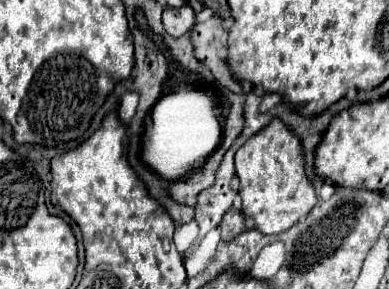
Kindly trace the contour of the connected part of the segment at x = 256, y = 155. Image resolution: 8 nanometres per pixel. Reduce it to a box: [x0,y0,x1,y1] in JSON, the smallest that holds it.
[235,118,317,234]

